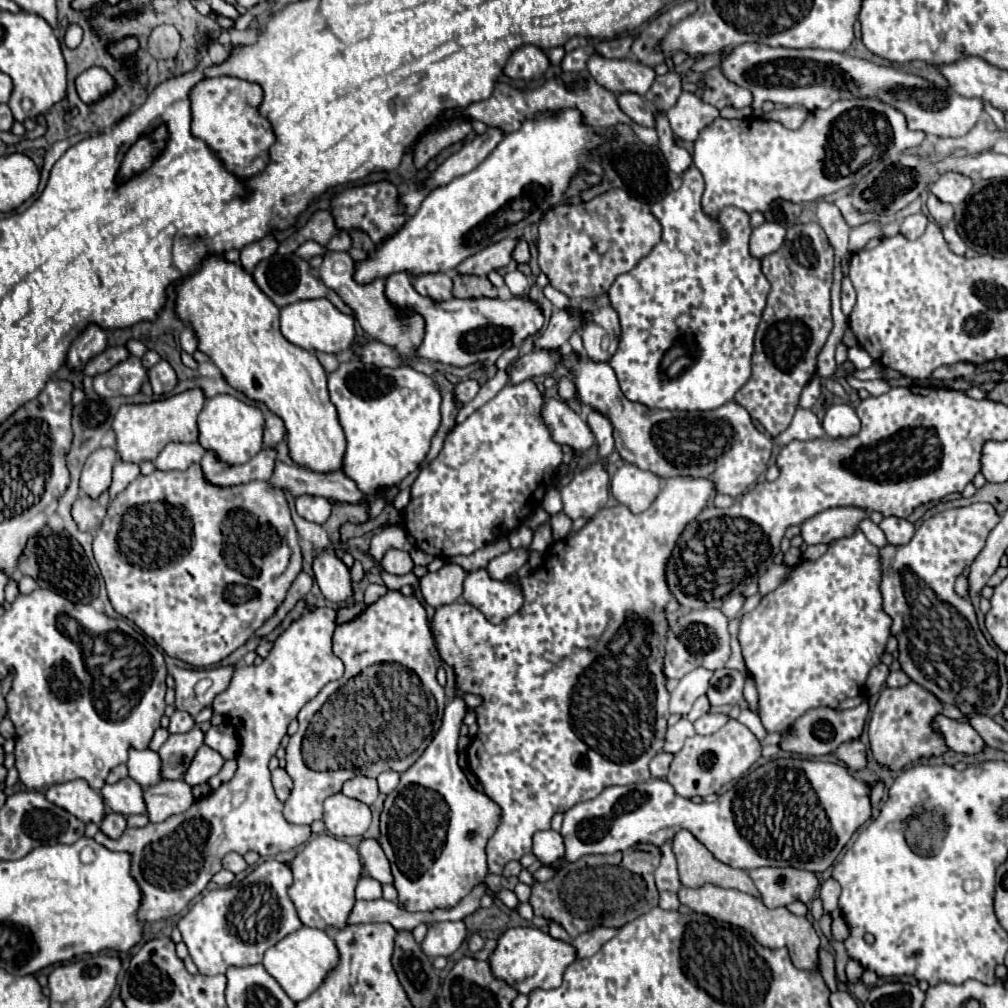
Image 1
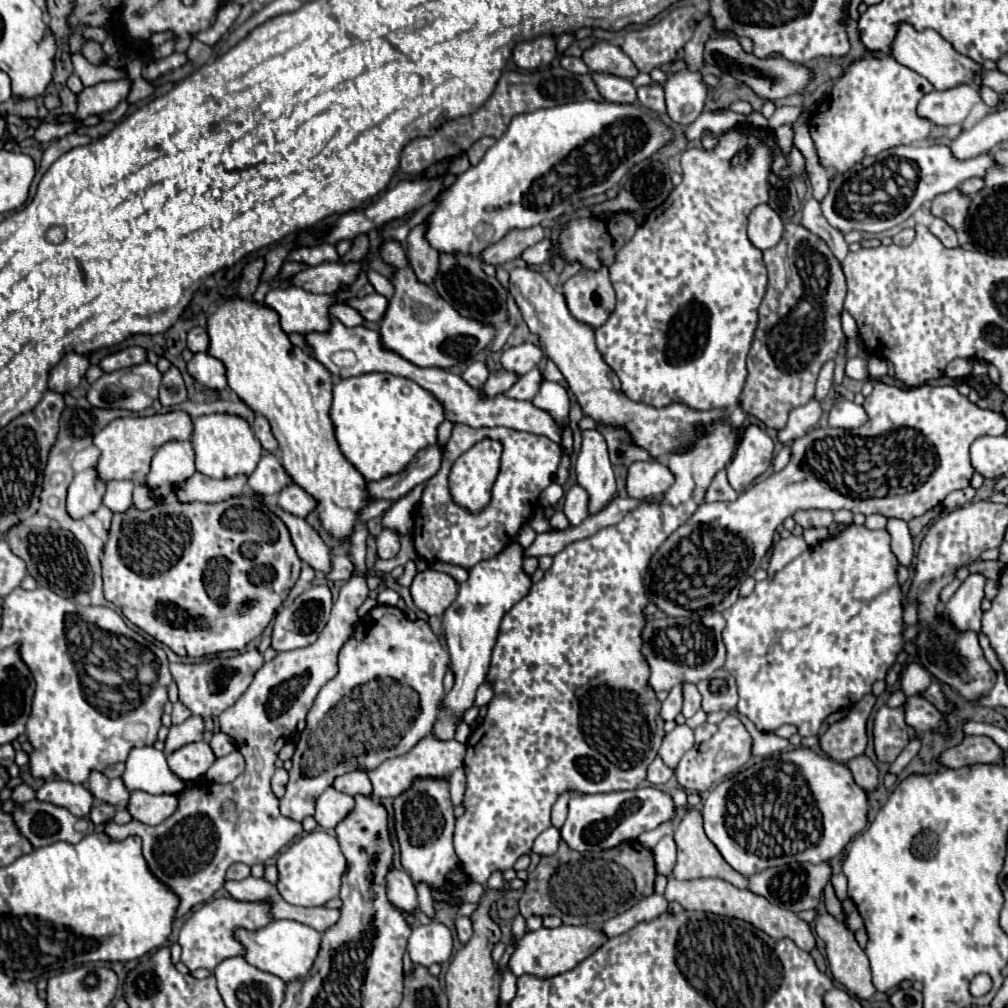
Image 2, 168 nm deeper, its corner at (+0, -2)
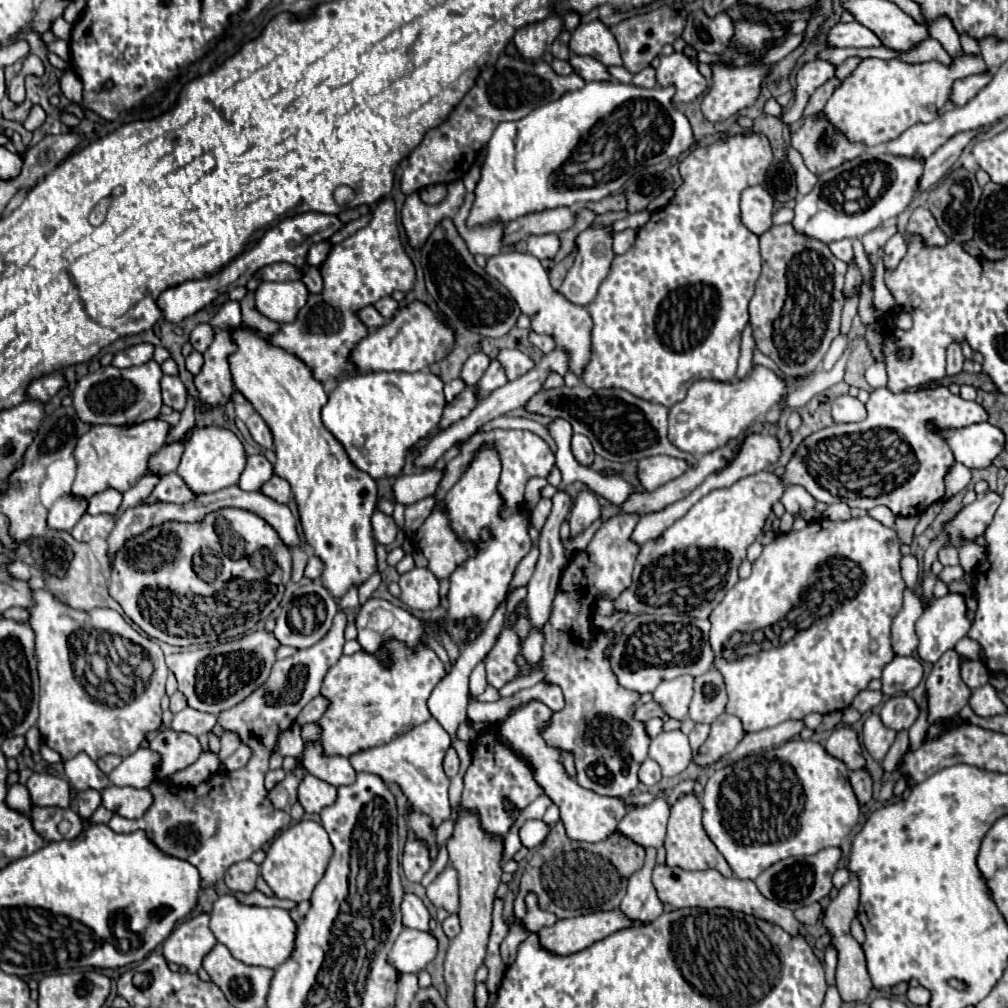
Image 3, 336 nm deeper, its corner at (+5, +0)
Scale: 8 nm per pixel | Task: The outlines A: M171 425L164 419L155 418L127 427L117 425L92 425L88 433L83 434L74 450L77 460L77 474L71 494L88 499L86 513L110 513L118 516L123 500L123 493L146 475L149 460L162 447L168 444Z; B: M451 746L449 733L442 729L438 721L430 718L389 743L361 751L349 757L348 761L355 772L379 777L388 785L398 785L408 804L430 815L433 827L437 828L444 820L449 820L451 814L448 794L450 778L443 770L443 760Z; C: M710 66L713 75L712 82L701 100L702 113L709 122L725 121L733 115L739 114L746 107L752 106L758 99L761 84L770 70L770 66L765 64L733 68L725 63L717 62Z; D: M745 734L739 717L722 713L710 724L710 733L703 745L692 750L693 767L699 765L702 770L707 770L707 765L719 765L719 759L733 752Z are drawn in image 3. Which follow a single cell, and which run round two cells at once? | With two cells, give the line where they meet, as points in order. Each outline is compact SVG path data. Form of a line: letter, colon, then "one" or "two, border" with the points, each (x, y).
A: two, border (122, 493), (116, 488), (109, 486), (95, 492), (88, 500)
B: one
C: one
D: one

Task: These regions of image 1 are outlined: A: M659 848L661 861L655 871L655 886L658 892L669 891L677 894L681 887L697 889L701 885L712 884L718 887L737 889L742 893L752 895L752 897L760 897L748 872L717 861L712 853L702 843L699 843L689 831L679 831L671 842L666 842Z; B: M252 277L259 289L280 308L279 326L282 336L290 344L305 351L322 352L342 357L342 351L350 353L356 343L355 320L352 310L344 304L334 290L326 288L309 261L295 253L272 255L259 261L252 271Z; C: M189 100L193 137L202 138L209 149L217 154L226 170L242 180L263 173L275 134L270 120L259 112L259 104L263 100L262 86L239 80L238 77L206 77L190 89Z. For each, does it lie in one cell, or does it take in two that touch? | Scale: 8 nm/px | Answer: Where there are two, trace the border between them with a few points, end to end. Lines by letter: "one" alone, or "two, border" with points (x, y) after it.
A: two, border (671, 842), (671, 850), (676, 861), (679, 880), (683, 886)
B: two, border (280, 308), (296, 300), (325, 297), (337, 308), (352, 315)
C: one

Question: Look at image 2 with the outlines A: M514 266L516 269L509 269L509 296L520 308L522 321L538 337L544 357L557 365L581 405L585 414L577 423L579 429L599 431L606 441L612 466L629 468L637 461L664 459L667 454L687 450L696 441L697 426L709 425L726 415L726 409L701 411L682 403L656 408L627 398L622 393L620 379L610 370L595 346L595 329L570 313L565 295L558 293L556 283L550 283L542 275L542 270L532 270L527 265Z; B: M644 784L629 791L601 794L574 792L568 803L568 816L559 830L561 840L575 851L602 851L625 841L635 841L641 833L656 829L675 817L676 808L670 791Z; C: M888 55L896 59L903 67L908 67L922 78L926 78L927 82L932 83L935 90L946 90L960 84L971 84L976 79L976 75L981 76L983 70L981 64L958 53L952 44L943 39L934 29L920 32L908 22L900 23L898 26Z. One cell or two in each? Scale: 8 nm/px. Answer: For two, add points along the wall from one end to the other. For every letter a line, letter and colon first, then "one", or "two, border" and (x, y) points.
A: two, border (585, 414), (604, 424), (622, 425), (629, 432), (630, 438), (643, 446), (652, 458)
B: one
C: one

